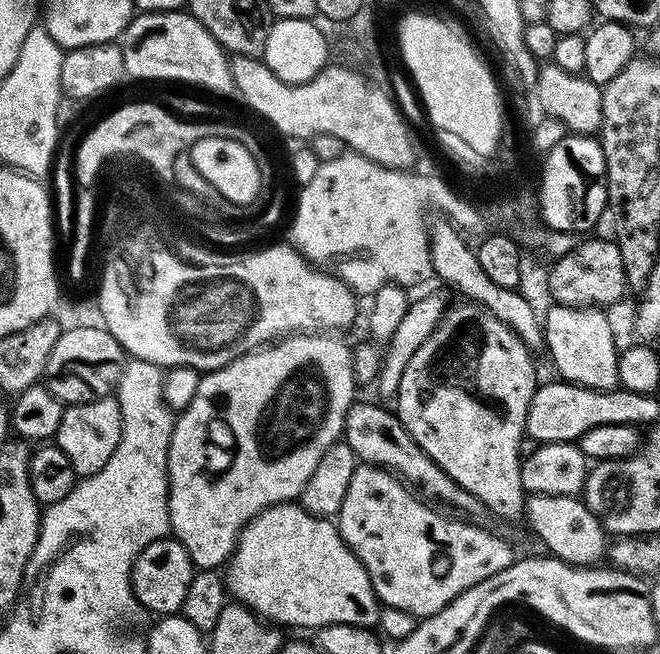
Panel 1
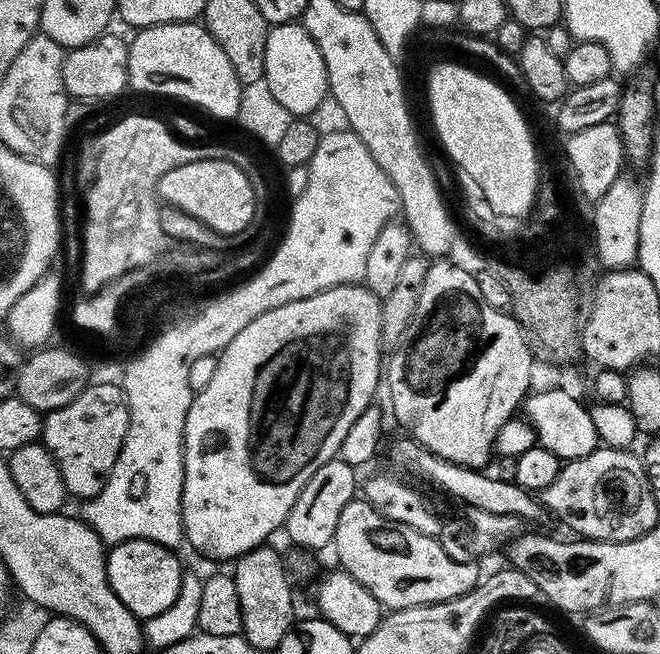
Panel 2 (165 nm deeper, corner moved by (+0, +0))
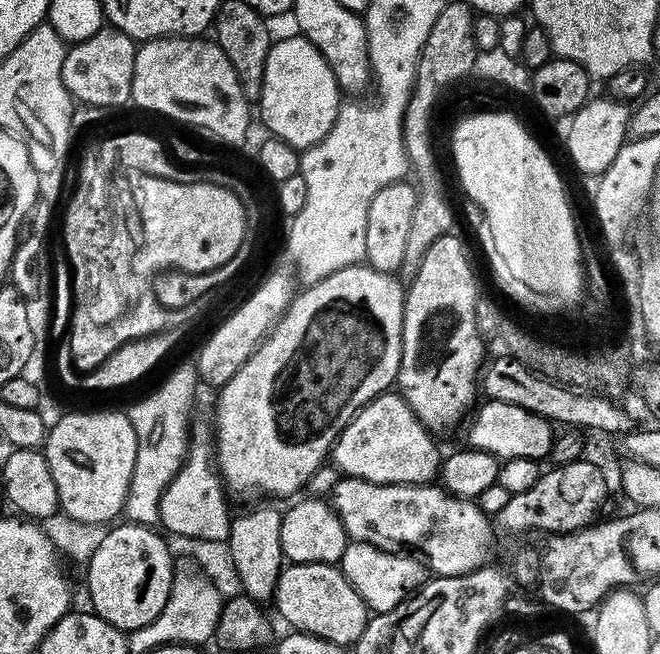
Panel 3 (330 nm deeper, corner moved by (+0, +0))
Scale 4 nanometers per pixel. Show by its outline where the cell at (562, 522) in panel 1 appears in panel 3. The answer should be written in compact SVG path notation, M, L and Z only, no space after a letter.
M399 391L373 396L351 416L352 421L341 430L340 437L330 444L331 463L344 476L357 476L379 484L422 484L433 479L438 468L433 433L410 410Z

